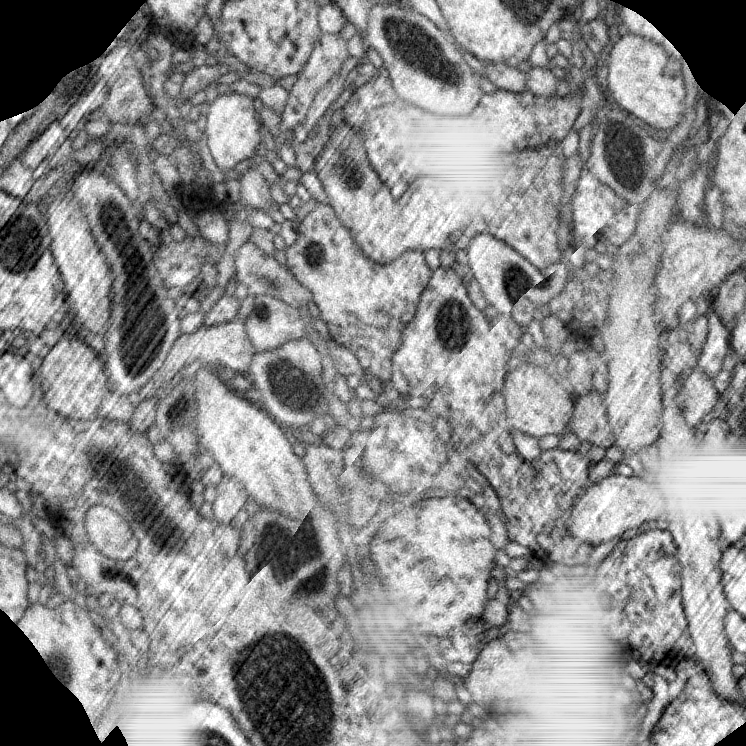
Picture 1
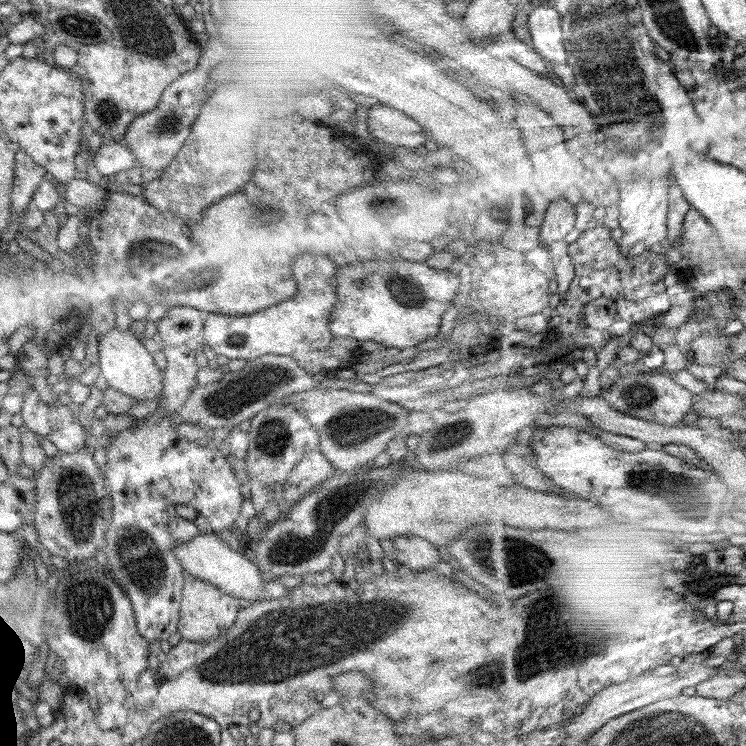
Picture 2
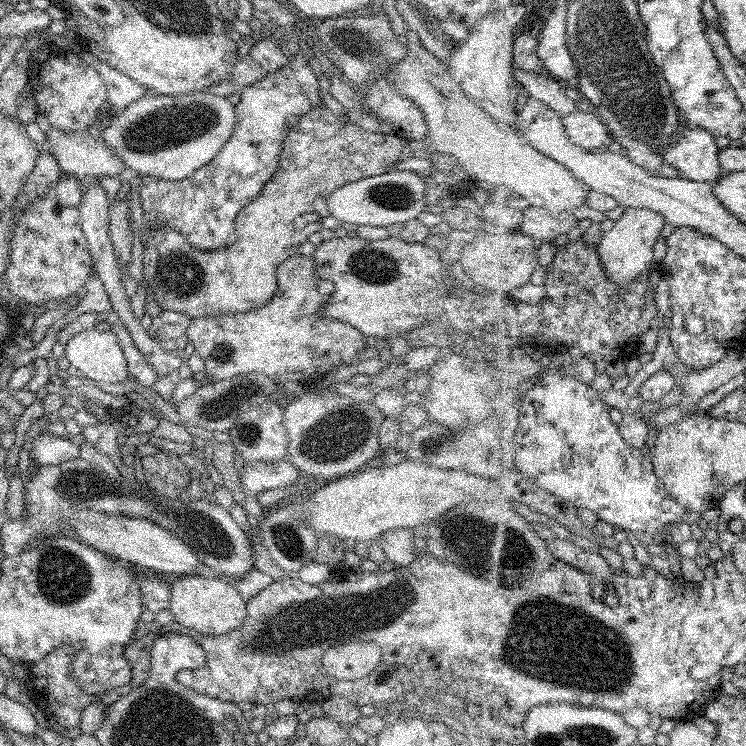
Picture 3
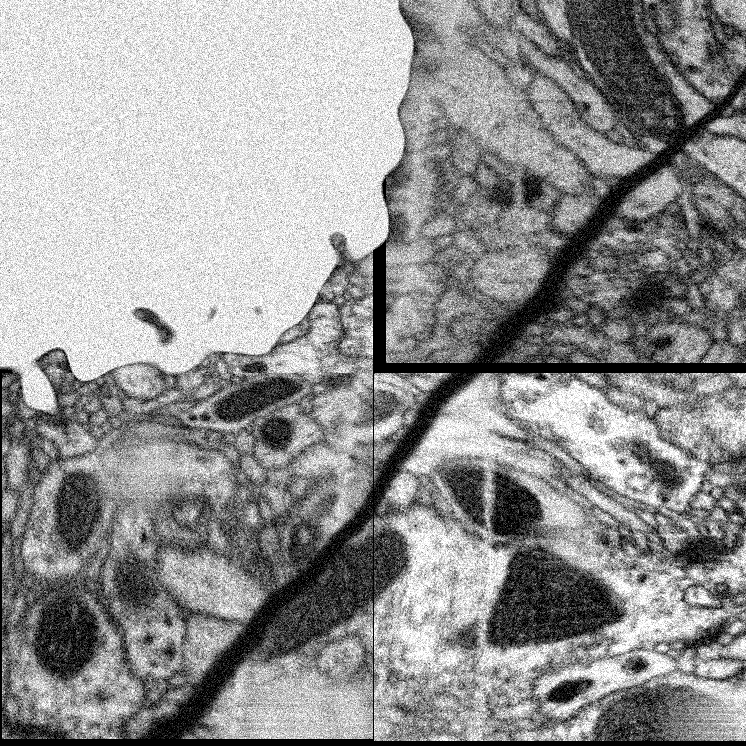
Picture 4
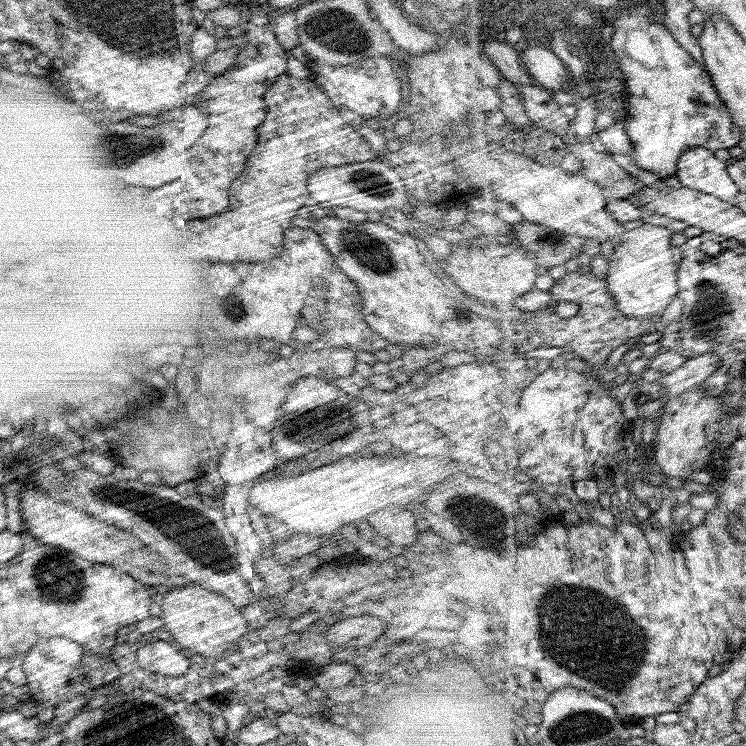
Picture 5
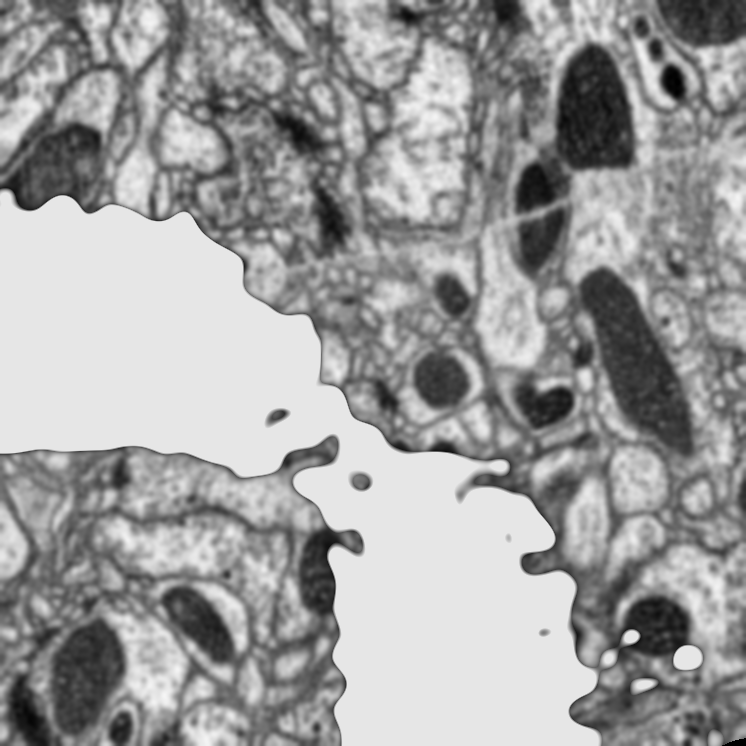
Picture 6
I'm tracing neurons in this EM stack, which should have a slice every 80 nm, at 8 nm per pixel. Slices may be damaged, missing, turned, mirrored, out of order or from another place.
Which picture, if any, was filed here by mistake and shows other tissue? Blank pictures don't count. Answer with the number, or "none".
none

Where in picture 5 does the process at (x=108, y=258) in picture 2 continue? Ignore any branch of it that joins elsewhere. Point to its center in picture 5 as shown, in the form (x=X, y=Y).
(x=304, y=134)

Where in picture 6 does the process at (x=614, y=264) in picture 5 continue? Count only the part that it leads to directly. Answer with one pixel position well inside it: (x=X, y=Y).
(x=180, y=139)

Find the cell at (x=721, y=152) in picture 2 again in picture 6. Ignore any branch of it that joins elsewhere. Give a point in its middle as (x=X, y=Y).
(x=93, y=17)

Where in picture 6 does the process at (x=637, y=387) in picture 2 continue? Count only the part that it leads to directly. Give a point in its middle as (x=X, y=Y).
(x=324, y=102)

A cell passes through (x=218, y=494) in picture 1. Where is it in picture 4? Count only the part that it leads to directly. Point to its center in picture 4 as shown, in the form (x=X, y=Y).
(x=399, y=489)

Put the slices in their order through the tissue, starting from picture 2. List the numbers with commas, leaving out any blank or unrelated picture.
2, 4, 6, 3, 1, 5

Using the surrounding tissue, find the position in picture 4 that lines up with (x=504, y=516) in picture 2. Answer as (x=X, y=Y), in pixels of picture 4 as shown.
(x=496, y=456)

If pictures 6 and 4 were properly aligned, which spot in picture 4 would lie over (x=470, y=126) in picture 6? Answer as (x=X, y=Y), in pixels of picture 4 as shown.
(x=596, y=475)

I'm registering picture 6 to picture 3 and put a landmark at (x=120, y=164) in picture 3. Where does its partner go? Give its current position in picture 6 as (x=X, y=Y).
(x=253, y=674)

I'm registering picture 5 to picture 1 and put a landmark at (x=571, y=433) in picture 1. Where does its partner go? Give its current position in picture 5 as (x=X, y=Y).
(x=548, y=262)

